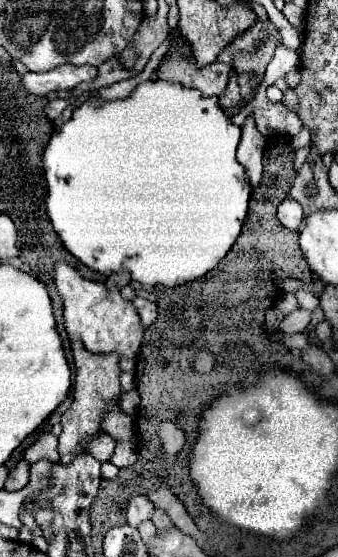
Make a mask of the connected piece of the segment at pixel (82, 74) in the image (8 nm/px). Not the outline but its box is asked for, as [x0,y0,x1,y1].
[21,65,97,95]

